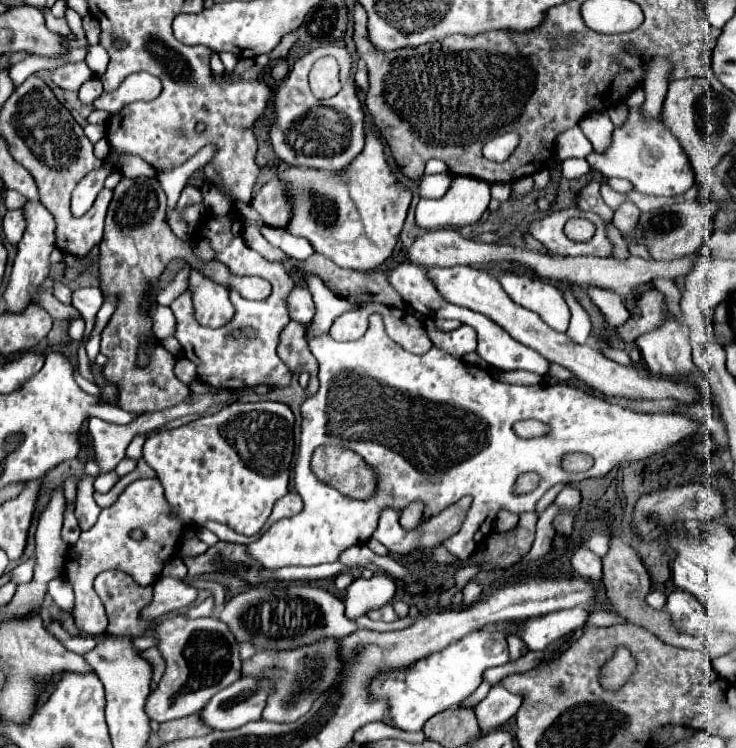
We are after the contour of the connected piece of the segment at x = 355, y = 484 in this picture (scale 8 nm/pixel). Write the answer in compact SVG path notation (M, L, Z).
M319 446L311 456L311 472L341 494L367 500L377 492L377 474L353 450L339 446Z

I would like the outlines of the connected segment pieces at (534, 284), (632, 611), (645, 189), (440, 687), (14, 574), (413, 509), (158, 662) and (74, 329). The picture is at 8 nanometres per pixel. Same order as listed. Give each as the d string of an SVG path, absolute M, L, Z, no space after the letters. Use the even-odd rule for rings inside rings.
M501 272L505 274L505 290L511 292L511 300L525 306L527 310L535 312L541 316L541 320L551 326L553 330L557 332L565 332L567 326L569 326L569 308L565 304L565 298L563 298L563 292L551 284L551 282L545 282L541 278L531 278L531 276L525 276L525 274L517 274L517 272Z
M621 538L611 540L611 548L603 558L603 584L607 588L607 598L613 604L615 612L621 614L625 620L629 620L635 626L643 626L645 630L655 634L665 644L699 650L699 652L707 654L703 638L691 638L691 634L683 634L681 630L675 630L675 626L671 626L671 618L667 618L665 610L651 610L651 606L645 604L645 596L647 596L649 584L651 584L649 574L641 562L637 550L627 546L625 542L621 542Z
M637 106L629 108L625 124L613 130L609 148L599 154L599 160L595 160L595 164L595 170L603 176L625 178L633 184L633 190L647 196L677 196L687 192L695 184L695 170L691 170L691 162L687 162L687 154L683 154L683 148L679 148L679 142L675 142L671 130L663 126L663 118L645 116Z
M505 628L493 630L493 632L487 632L487 630L471 632L465 638L449 644L445 650L419 660L415 666L407 668L405 672L381 674L383 678L379 676L371 684L371 694L379 698L389 698L389 706L391 706L389 720L393 722L393 726L405 732L419 732L423 730L423 724L431 716L463 702L481 684L485 670L507 664L509 636L511 632Z
M21 562L9 574L11 574L11 582L15 582L15 584L27 584L33 578L33 562Z
M411 504L411 506L407 506L403 512L401 512L401 524L403 524L403 528L405 530L413 530L413 528L417 528L417 524L419 524L419 520L421 520L421 512L423 512L423 506L421 504Z
M157 648L142 651L142 656L153 666L153 684L158 684L165 672L165 661Z
M71 318L71 322L69 322L69 336L71 336L71 340L79 342L83 338L83 332L85 332L85 322L79 320L79 318Z

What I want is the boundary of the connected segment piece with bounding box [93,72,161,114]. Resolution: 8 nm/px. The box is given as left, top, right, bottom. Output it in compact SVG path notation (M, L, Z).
M135 72L129 74L117 90L113 90L113 94L103 92L93 106L99 106L99 110L107 110L107 112L119 112L123 106L131 104L131 102L139 102L139 100L151 100L157 98L161 92L161 82L159 78L147 74L147 72Z

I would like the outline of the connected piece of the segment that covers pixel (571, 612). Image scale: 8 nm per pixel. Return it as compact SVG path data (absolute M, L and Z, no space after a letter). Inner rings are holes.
M567 608L559 610L539 618L529 618L529 620L519 620L517 626L517 636L526 643L529 650L541 651L547 644L555 642L557 638L569 634L573 628L581 626L587 620L585 608Z

